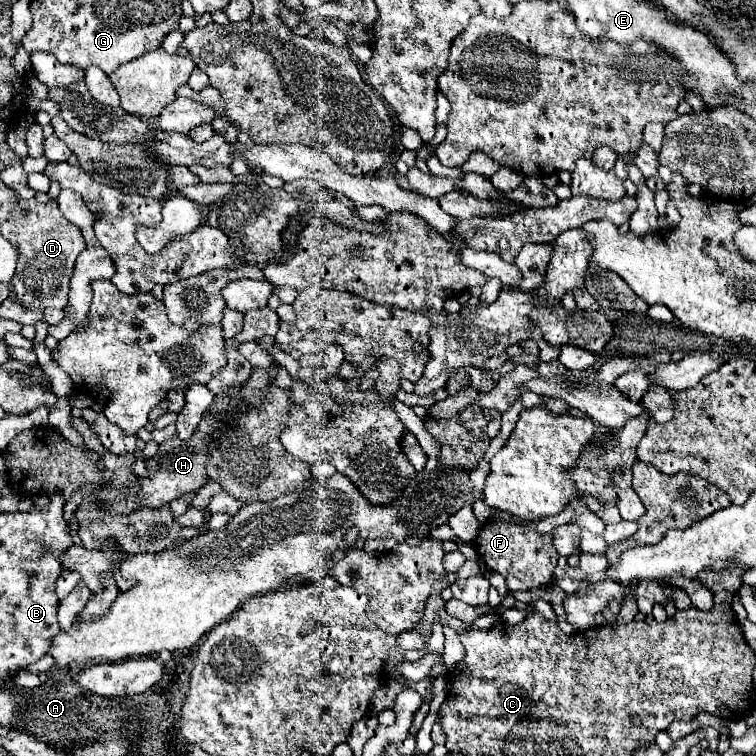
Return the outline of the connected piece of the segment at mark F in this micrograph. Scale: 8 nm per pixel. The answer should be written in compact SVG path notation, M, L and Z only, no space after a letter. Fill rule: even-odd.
M497 519L497 521L481 525L481 531L475 537L473 545L479 553L479 559L491 571L505 577L509 591L517 591L517 589L527 591L527 589L551 583L553 571L559 559L559 553L553 544L553 533L539 535L537 531L525 531L521 525L509 523L505 519Z

